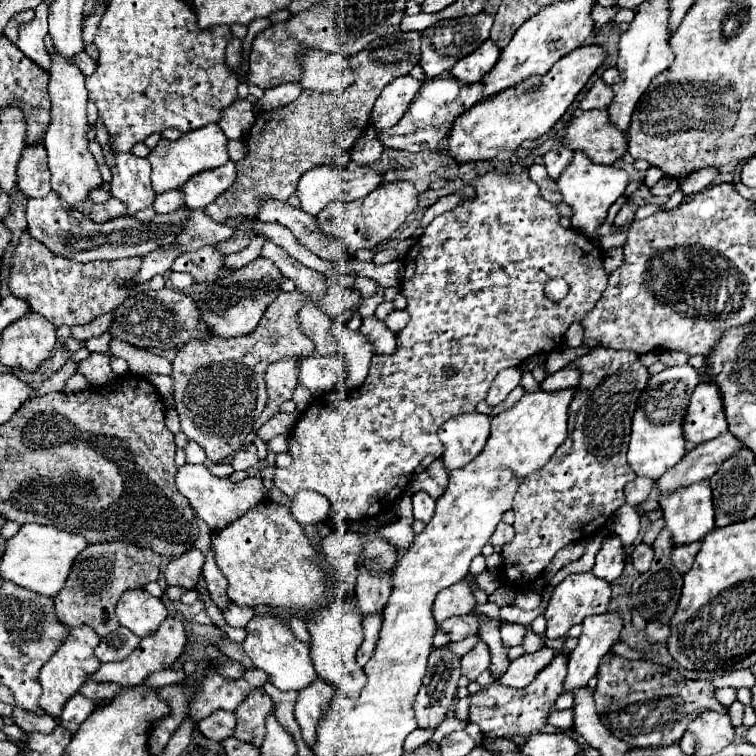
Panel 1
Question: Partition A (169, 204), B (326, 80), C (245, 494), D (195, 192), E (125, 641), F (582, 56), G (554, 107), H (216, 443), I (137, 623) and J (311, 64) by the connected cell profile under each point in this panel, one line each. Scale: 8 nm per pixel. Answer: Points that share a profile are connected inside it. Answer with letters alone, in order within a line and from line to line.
A
B J
C
D
E
F G
H
I

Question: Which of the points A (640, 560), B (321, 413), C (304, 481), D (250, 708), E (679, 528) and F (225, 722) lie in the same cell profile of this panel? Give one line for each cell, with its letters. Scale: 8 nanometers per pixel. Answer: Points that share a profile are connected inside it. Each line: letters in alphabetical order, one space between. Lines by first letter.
A
B C
D
E
F

